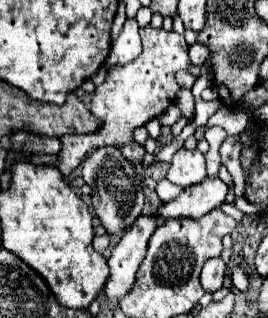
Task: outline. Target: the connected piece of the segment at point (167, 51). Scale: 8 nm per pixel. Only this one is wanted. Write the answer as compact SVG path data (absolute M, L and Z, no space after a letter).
M144 26L140 28L142 36L142 54L128 62L122 64L120 68L108 68L104 84L100 84L92 96L92 106L90 112L102 122L100 132L90 132L88 136L84 134L72 134L72 136L62 136L62 150L58 152L60 160L54 164L64 176L68 176L76 166L82 164L84 156L100 146L124 146L132 142L132 132L138 126L144 126L148 120L158 118L168 106L176 102L176 96L180 92L180 86L176 82L176 72L178 70L188 70L190 68L190 58L188 58L188 44L182 34L178 32L168 32L164 28L154 28L154 26Z

